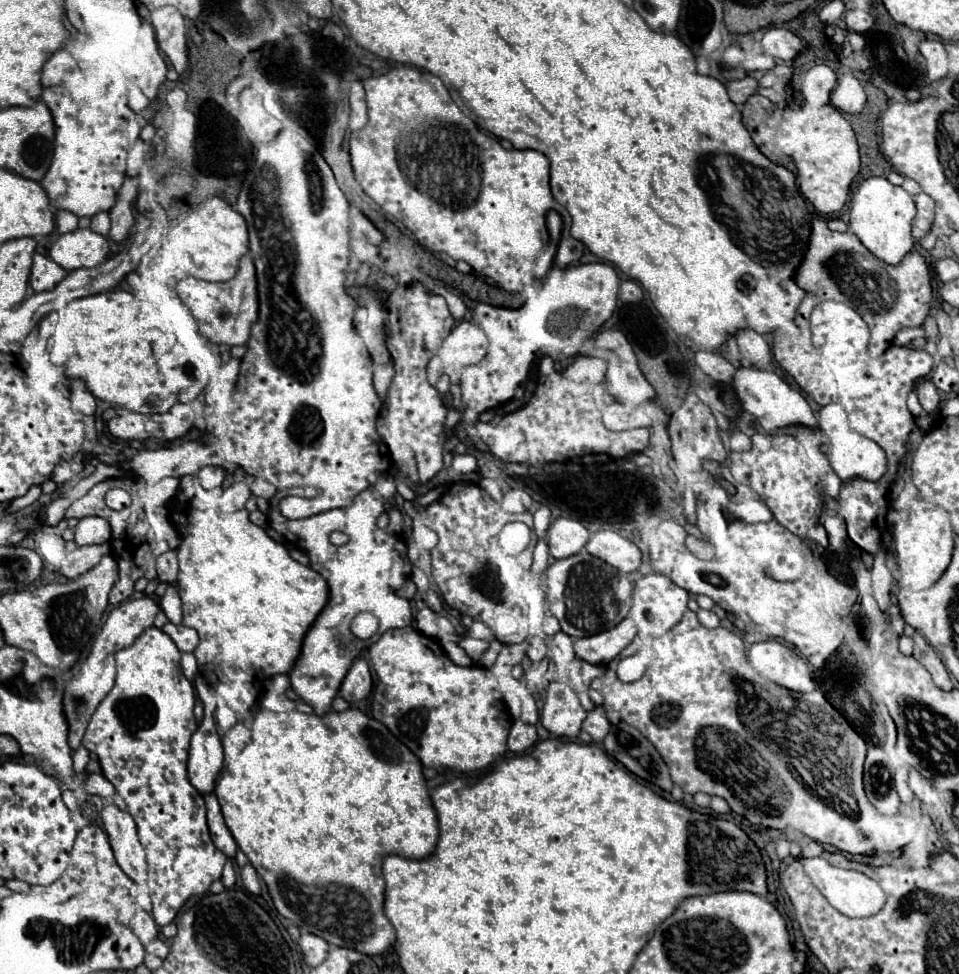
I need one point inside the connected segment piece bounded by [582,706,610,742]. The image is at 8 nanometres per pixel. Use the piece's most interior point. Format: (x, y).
(596, 725)

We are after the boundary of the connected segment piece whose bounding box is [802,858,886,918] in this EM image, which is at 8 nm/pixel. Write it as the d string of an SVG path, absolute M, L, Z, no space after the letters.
M824 858L802 860L802 866L804 866L804 872L808 874L812 886L828 900L828 904L832 908L836 908L840 914L844 914L848 918L868 918L868 916L874 916L886 902L882 888L874 880L866 878L860 872L834 868Z

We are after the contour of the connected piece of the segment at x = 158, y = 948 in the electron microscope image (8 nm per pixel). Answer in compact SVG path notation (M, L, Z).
M156 938L154 942L150 942L150 944L146 946L146 950L148 950L150 954L158 956L158 958L166 958L166 956L170 954L170 946L168 946L164 940L160 940L160 938Z

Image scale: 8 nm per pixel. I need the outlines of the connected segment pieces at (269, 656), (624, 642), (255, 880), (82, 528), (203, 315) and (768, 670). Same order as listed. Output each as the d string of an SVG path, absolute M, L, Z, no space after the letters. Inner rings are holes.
M194 476L180 478L176 498L186 504L186 520L178 524L178 530L182 536L192 536L192 542L180 542L180 548L176 550L180 562L176 584L184 606L184 626L198 632L200 642L194 656L200 672L214 686L218 698L222 698L238 716L244 716L258 698L258 694L254 694L252 674L274 676L290 671L300 652L300 642L306 628L312 624L328 598L328 586L318 572L310 566L294 562L282 544L274 542L260 526L254 526L248 520L246 508L236 510L234 514L220 512L218 516L208 510L194 510Z
M626 616L612 630L600 632L596 636L580 638L576 642L576 656L590 664L610 662L634 640L634 636L636 636L636 626L634 626L632 618Z
M250 864L242 868L240 876L242 876L242 884L244 884L244 888L246 888L250 894L254 894L254 896L260 896L260 892L262 892L262 886L260 886L260 878L258 878L256 870L254 870Z
M82 518L74 526L74 542L76 546L102 546L110 538L108 524L102 518Z
M244 256L240 262L240 272L230 282L206 282L198 278L184 278L178 284L180 298L190 306L200 332L216 344L246 344L250 338L250 328L258 322L258 278L256 266L250 256Z
M764 640L752 644L748 650L748 662L762 676L774 680L784 688L796 692L810 692L816 688L808 662L776 640Z

